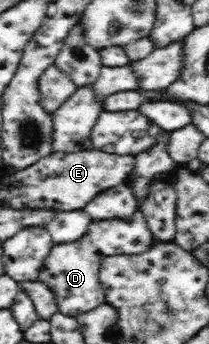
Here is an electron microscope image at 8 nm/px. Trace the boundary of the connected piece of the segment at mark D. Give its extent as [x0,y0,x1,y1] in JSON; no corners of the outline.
[39,209,156,316]

